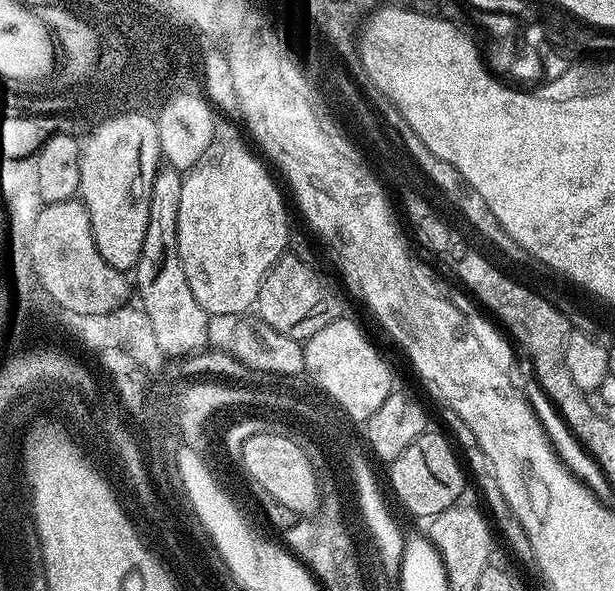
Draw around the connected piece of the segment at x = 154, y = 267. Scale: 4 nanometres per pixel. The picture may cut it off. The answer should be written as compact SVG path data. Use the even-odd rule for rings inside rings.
M150 230L144 236L144 246L141 247L141 258L137 262L134 275L138 280L142 292L142 308L150 319L154 330L155 347L159 347L166 355L181 358L186 355L193 355L201 351L207 344L209 313L200 306L188 286L187 275L184 274L183 264L178 256L178 244L158 244L158 240L150 240Z

